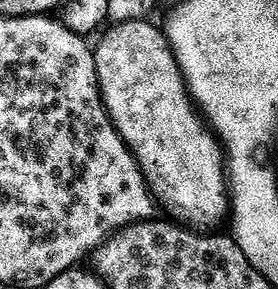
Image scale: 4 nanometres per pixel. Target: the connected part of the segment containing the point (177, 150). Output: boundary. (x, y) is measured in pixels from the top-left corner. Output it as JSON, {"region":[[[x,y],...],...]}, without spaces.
{"region":[[[151,21],[113,25],[112,31],[95,47],[96,71],[104,107],[140,165],[152,197],[173,223],[196,232],[212,232],[230,214],[230,178],[226,173],[226,150],[219,137],[202,117],[189,91],[184,71],[176,63],[176,53],[168,44],[167,33]]]}

